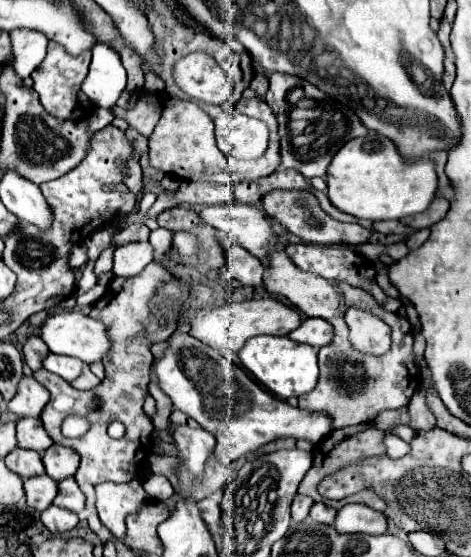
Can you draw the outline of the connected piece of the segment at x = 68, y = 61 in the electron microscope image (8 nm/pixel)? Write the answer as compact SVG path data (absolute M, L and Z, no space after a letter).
M50 41L48 43L48 53L44 61L34 69L32 79L34 79L34 91L40 95L40 103L44 109L61 120L79 121L89 116L86 108L88 99L82 93L82 81L88 75L88 65L90 65L90 51L80 53L78 57L70 55L62 45Z

